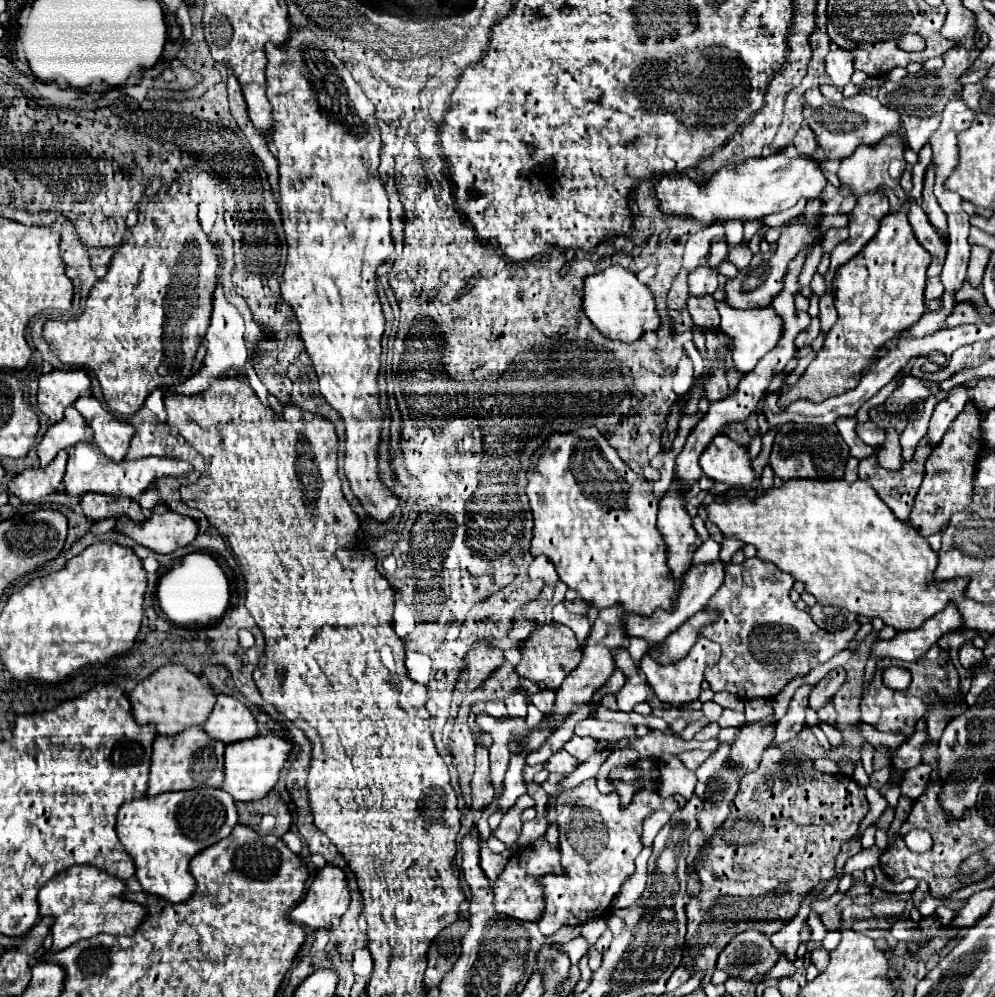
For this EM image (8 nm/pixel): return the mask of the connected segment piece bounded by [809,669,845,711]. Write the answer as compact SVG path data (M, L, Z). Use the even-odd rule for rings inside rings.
M835 669L823 681L819 681L817 687L813 689L813 693L809 695L809 707L819 711L825 703L829 703L833 699L835 691L841 687L843 677L845 677L845 671L843 669Z

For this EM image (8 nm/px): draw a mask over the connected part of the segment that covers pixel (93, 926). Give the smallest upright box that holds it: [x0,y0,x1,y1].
[39,865,147,959]

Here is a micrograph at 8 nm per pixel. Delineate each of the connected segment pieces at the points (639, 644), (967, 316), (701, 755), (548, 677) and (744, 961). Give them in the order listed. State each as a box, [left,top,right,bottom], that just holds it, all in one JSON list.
[[627,637,649,669],[947,301,979,327],[679,751,709,771],[515,623,581,691],[717,929,779,981]]

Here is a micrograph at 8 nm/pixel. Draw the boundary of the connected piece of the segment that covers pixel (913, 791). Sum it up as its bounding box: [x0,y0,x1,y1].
[901,763,933,799]

